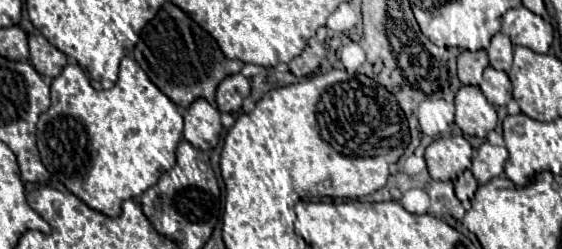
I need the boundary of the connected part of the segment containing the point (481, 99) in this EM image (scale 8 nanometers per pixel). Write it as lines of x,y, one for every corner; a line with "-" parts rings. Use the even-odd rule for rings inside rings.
461,86
455,94
455,124
477,138
496,128
497,112
477,86

